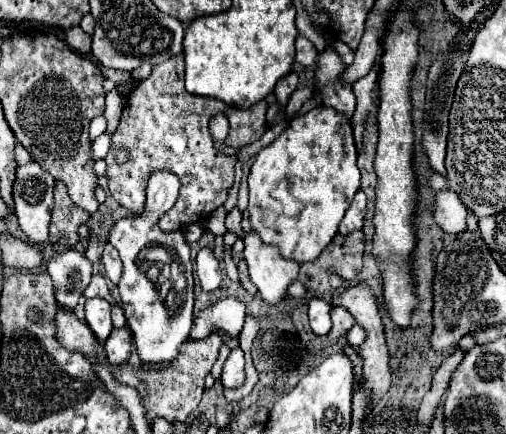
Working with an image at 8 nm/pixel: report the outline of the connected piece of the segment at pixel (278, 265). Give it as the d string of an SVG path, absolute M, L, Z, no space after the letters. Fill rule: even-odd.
M243 218L241 226L243 226L243 230L247 232L247 236L245 236L245 240L243 240L243 242L245 242L243 258L245 258L247 266L249 266L251 282L257 286L257 290L259 290L259 294L261 294L261 298L263 298L263 302L265 302L267 306L277 306L279 302L285 300L289 286L297 280L299 264L297 264L297 262L291 262L291 260L283 260L283 258L277 254L277 250L273 250L273 246L263 244L261 238L259 238L259 234L249 228L249 220L247 220L247 218Z

